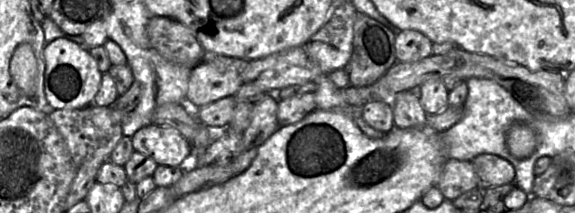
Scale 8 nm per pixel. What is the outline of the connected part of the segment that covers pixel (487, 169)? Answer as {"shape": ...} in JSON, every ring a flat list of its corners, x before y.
{"shape":[[481,154,473,158,471,162,478,176,479,187,484,190,515,183,515,168,504,158,493,154]]}

